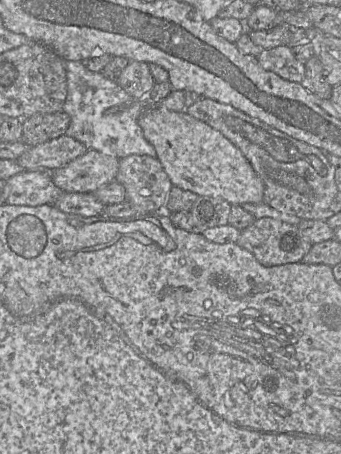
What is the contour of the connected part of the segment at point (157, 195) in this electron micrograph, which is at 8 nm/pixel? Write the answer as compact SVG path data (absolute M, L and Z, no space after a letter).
M130 155L120 158L115 181L123 185L124 201L133 205L138 215L165 211L173 184L157 157Z

